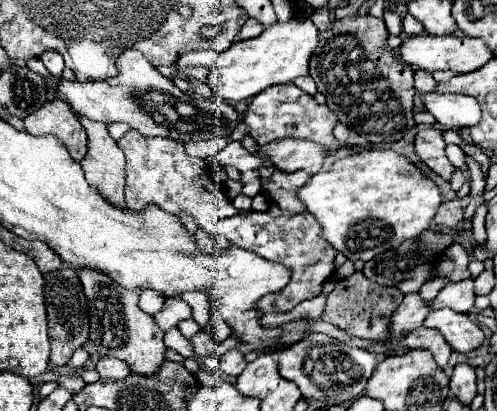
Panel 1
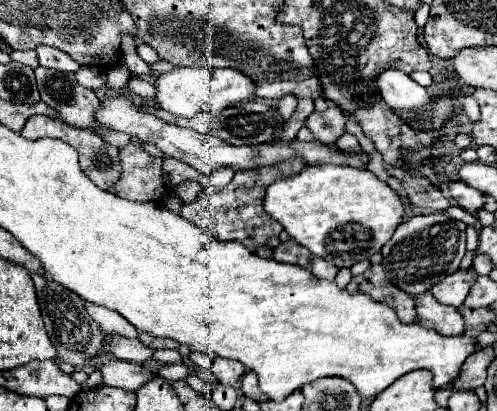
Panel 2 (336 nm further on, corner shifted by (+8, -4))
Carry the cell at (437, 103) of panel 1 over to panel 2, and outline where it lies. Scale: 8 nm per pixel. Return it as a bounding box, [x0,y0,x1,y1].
[376,68,432,112]

